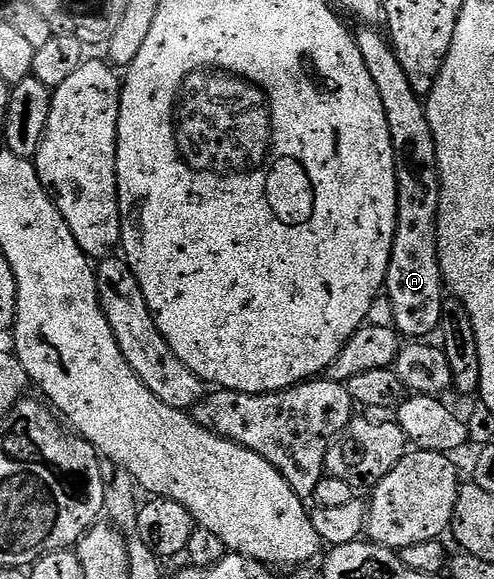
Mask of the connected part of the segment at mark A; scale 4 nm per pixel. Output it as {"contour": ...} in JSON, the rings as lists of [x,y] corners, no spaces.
{"contour":[[[362,26],[355,38],[359,53],[367,64],[367,73],[379,89],[383,100],[383,113],[387,113],[387,129],[391,129],[391,145],[395,153],[397,178],[397,228],[391,245],[391,261],[383,288],[389,294],[389,307],[393,310],[392,326],[402,336],[421,341],[441,326],[443,280],[437,256],[437,205],[441,192],[441,179],[437,175],[437,154],[431,125],[425,116],[425,104],[411,89],[403,65],[393,51],[393,44],[372,26]]]}

